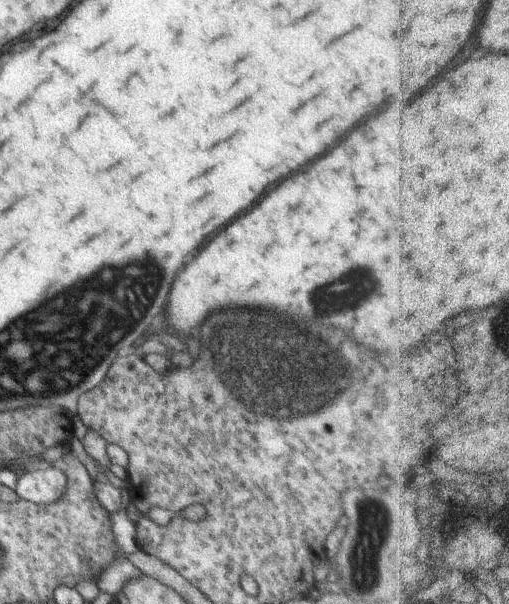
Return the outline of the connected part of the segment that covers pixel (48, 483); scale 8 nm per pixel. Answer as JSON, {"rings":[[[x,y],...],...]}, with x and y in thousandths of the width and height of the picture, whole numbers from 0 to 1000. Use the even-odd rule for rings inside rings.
{"rings":[[[100,770],[88,776],[51,780],[33,795],[29,813],[39,826],[63,829],[73,836],[92,836],[126,820],[130,808],[128,781]]]}

